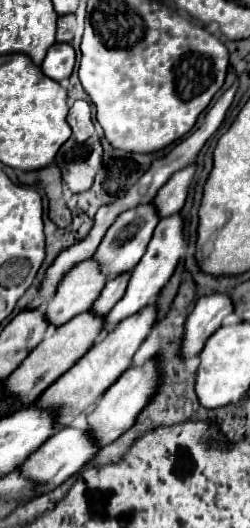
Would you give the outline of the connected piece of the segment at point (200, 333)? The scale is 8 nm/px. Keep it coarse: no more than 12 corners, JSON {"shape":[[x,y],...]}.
{"shape":[[225,293],[201,297],[185,321],[181,357],[197,355],[233,313]]}

